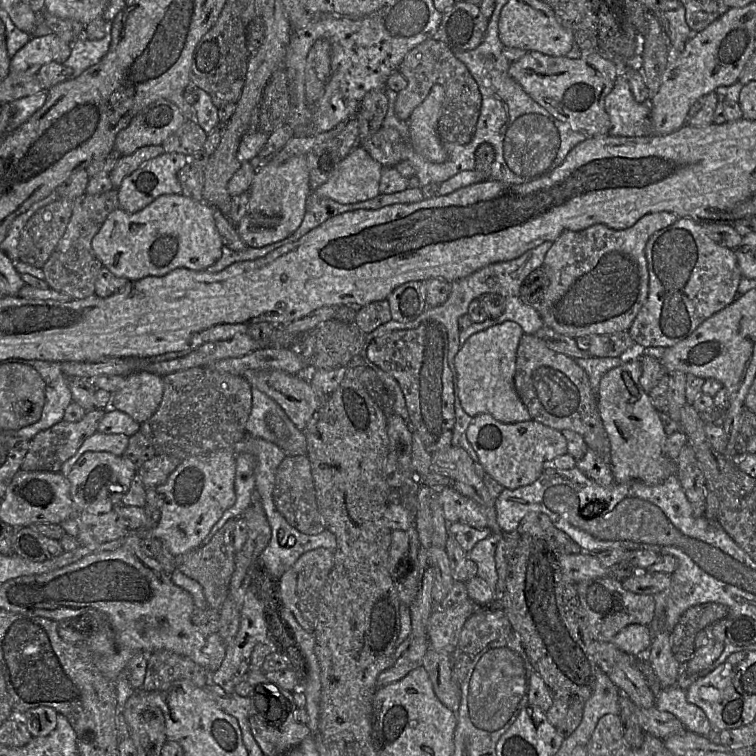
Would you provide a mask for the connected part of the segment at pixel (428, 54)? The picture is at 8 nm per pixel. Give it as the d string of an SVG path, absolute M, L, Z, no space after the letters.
M437 37L418 44L406 54L398 71L407 80L407 87L398 92L395 101L397 118L407 121L413 110L429 95L432 87L441 85L445 89L437 128L441 140L458 144L467 144L472 140L481 111L482 96L469 70L448 45Z

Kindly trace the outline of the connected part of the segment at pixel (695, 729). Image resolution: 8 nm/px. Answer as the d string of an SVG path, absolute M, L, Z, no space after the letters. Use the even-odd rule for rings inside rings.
M673 686L661 689L655 696L659 711L673 714L686 730L707 737L712 731L711 723L704 711L687 700L686 690Z

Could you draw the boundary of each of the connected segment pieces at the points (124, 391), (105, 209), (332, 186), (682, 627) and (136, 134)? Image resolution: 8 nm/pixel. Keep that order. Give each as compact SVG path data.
M139 371L125 376L122 386L112 393L111 408L143 423L158 409L163 396L161 376Z
M116 189L99 195L84 193L73 200L72 213L66 230L42 267L44 281L50 288L69 295L71 299L83 299L94 294L97 275L103 265L95 255L91 241L108 215L117 208L119 202Z
M356 146L335 168L328 181L313 190L321 198L354 204L378 196L383 166Z
M715 603L692 606L685 611L671 634L671 648L680 664L688 662L695 651L694 640L698 632L728 616L728 607Z
M159 99L142 109L133 117L129 125L117 134L114 142L114 150L120 156L128 156L145 146L162 145L186 121L180 109L173 102L166 99Z

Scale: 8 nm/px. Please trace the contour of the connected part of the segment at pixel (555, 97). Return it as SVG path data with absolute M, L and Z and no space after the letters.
M531 51L511 62L509 67L509 75L535 102L556 119L570 125L572 130L583 132L588 137L608 134L610 120L604 100L620 73L621 69L615 61L596 53L583 54L579 59L569 59L566 56L554 57Z

